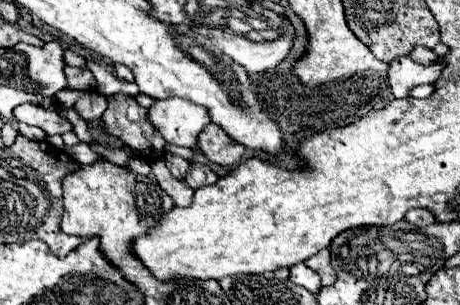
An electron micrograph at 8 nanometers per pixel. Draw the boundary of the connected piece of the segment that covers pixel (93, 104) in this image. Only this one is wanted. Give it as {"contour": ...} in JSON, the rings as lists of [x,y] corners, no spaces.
{"contour":[[[88,94],[88,96],[78,98],[78,102],[74,104],[74,110],[86,122],[92,122],[92,120],[98,120],[102,116],[106,106],[108,106],[108,102],[106,102],[106,98],[102,94]]]}

